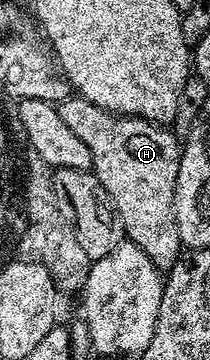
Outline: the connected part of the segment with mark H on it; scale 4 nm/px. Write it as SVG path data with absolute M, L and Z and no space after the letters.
M71 96L63 102L57 103L60 112L60 120L84 140L88 152L92 152L94 165L92 172L104 184L104 192L112 200L117 208L122 221L122 233L159 272L169 272L176 260L183 253L184 247L180 240L180 228L176 228L175 220L175 186L179 176L179 157L182 154L182 144L173 129L157 122L149 122L143 118L133 118L127 114L113 114L96 104L92 104L87 98Z

